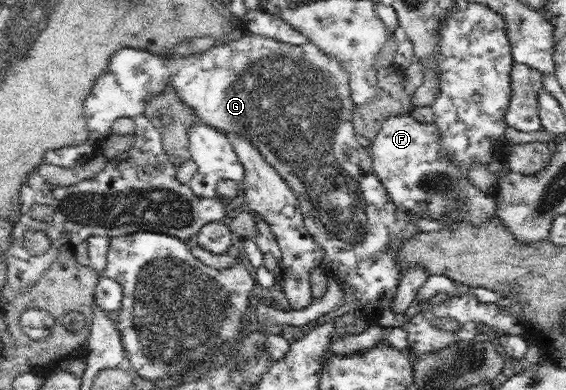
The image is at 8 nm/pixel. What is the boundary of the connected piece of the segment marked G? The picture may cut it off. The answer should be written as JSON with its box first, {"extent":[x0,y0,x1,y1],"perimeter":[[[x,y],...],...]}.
{"extent":[43,32,421,322],"perimeter":[[[247,32],[233,43],[213,46],[193,57],[171,58],[133,48],[119,50],[113,54],[109,67],[95,82],[84,102],[84,117],[89,129],[87,140],[81,145],[51,149],[45,154],[43,162],[65,168],[87,162],[100,151],[117,118],[134,119],[144,114],[146,101],[155,98],[167,86],[171,86],[179,99],[193,109],[199,121],[208,121],[229,139],[241,135],[253,143],[296,194],[308,234],[325,251],[320,266],[328,272],[335,272],[337,282],[355,293],[357,309],[354,316],[381,322],[384,314],[390,313],[400,283],[395,252],[403,240],[419,234],[420,230],[413,220],[421,218],[421,215],[411,211],[399,212],[389,197],[373,170],[369,149],[363,148],[355,136],[352,114],[356,104],[351,99],[349,72],[341,67],[335,56],[323,52],[308,40],[304,44],[293,45],[273,38],[253,37],[251,32]]]}

